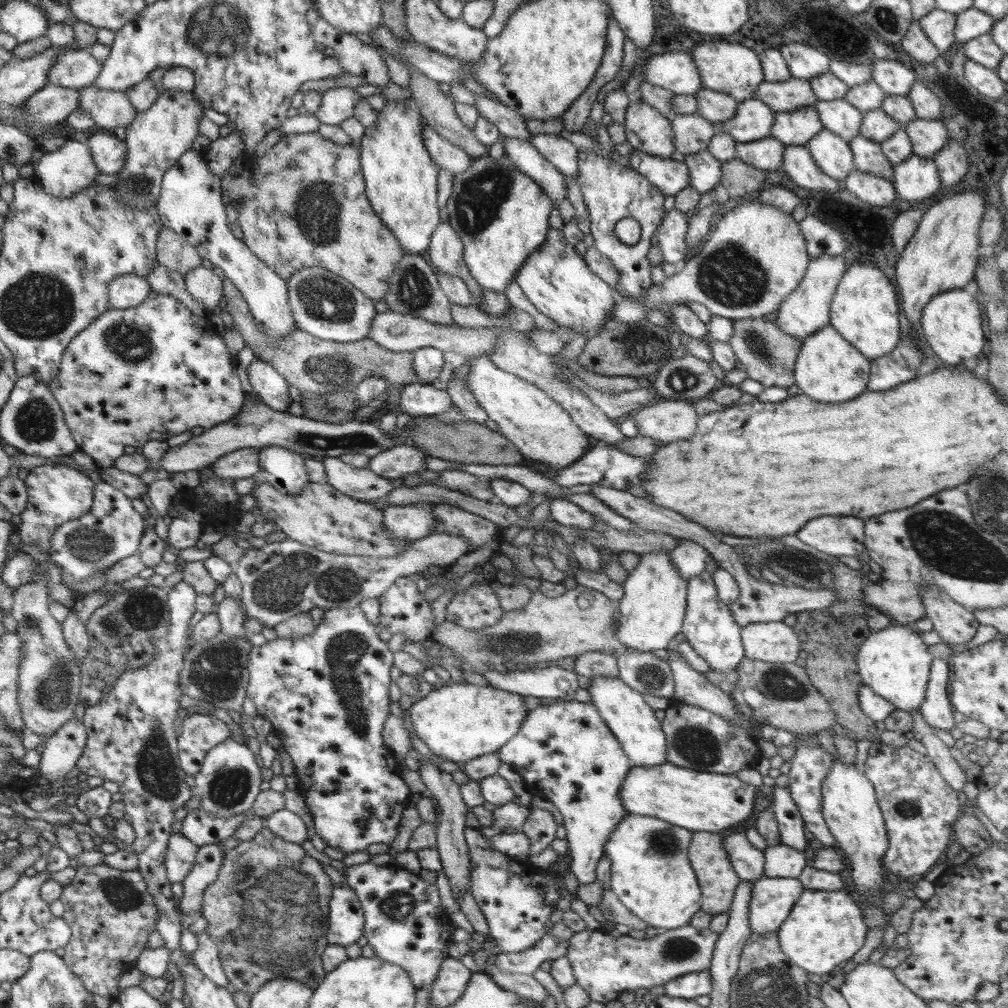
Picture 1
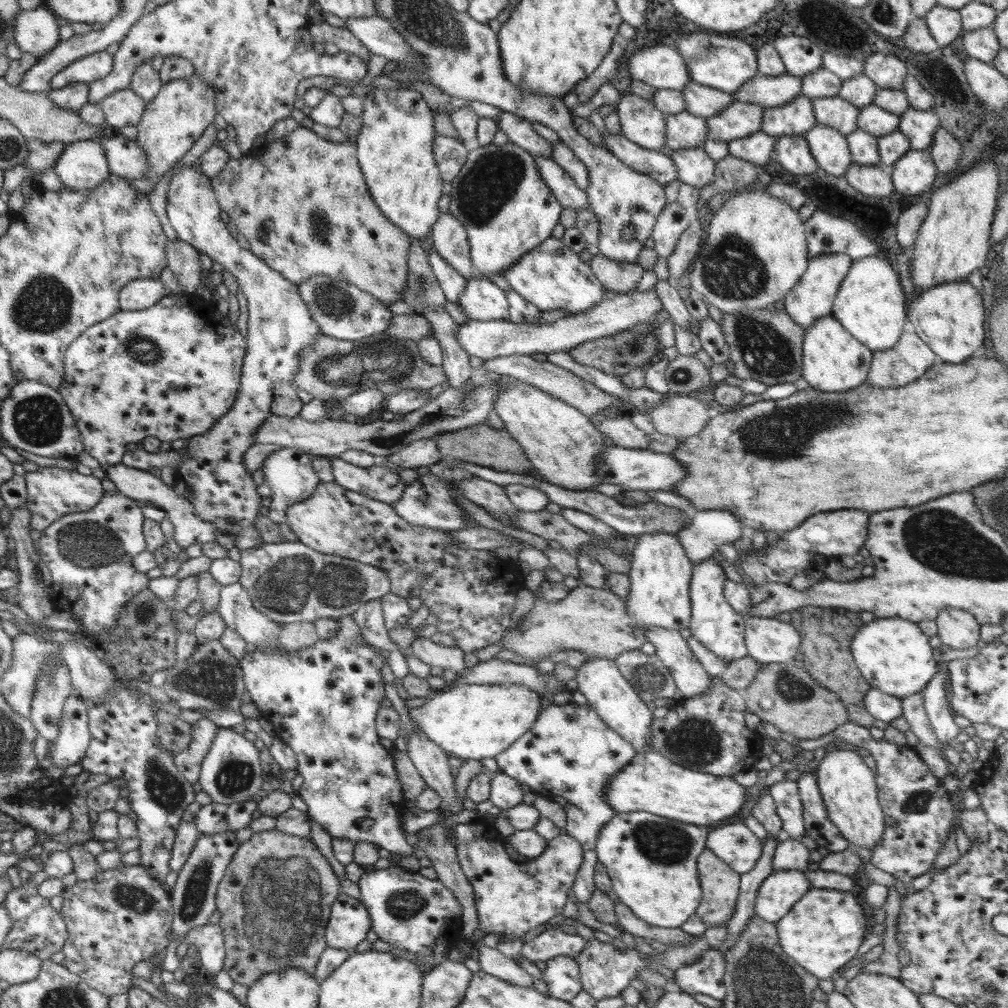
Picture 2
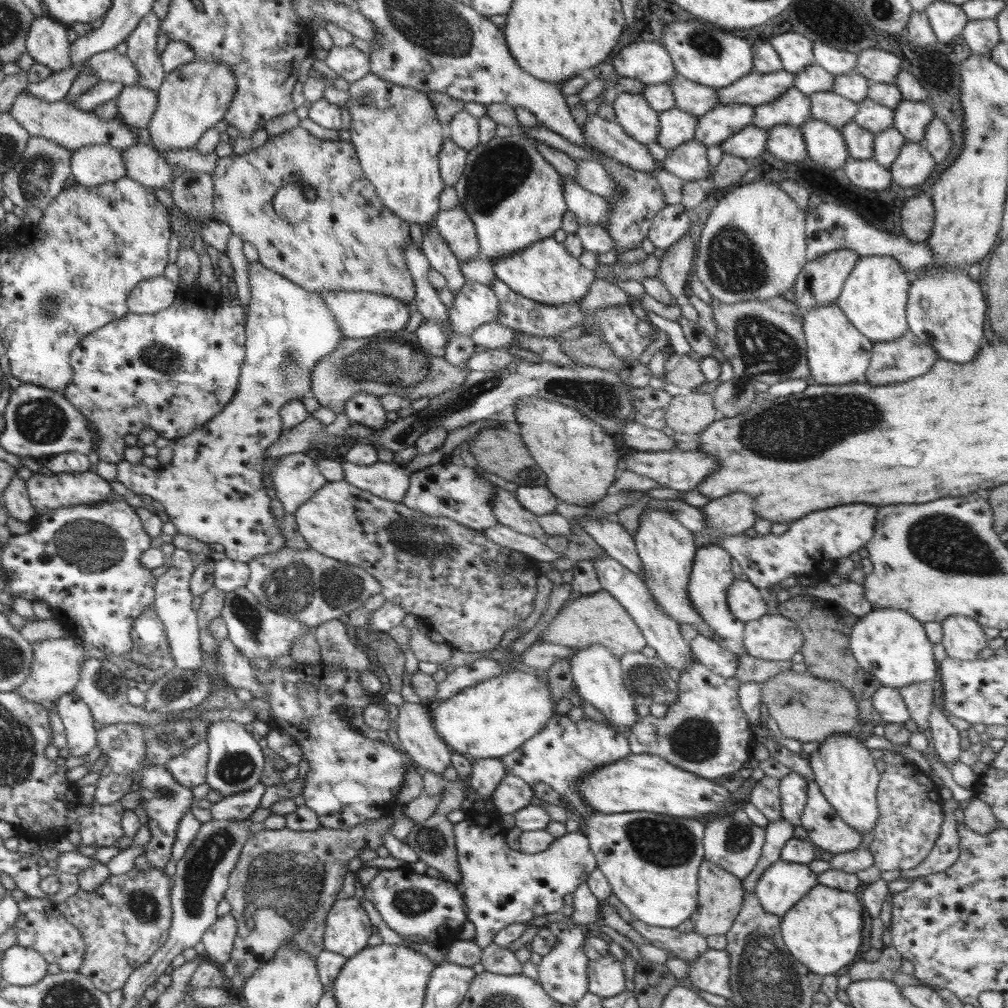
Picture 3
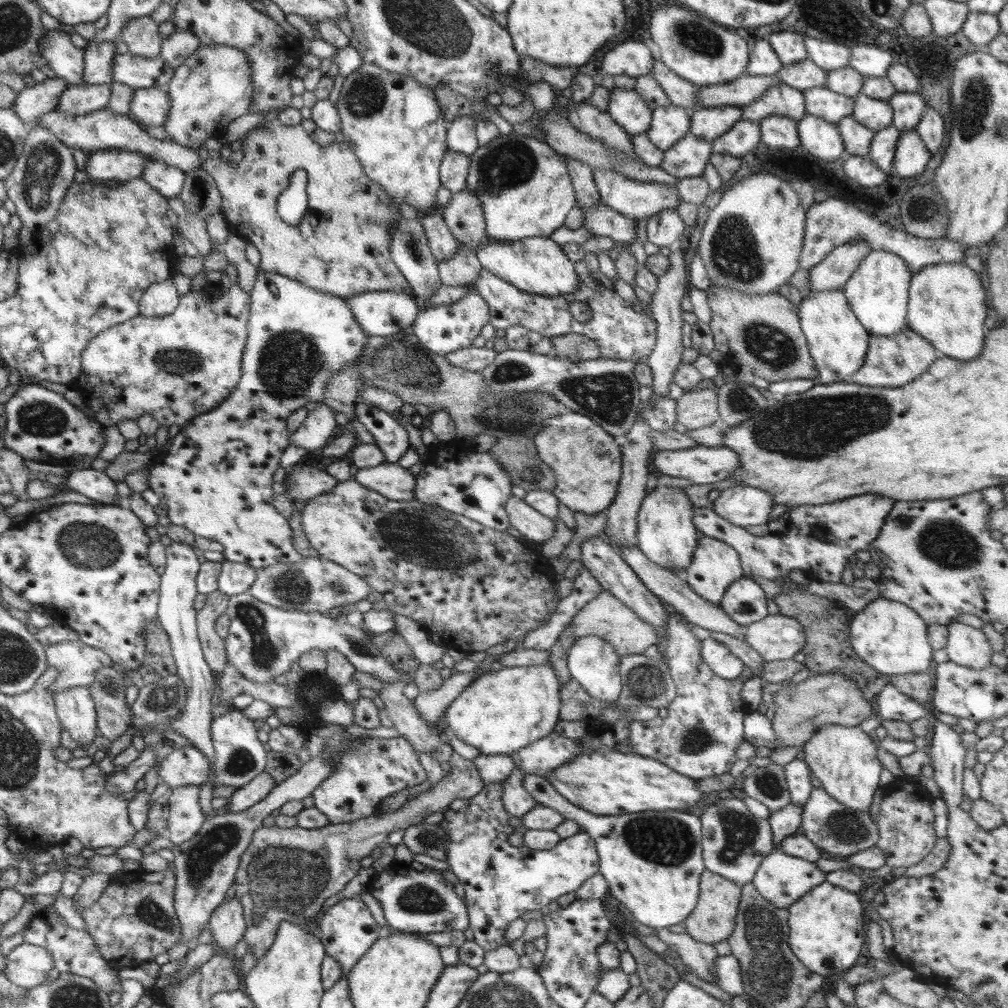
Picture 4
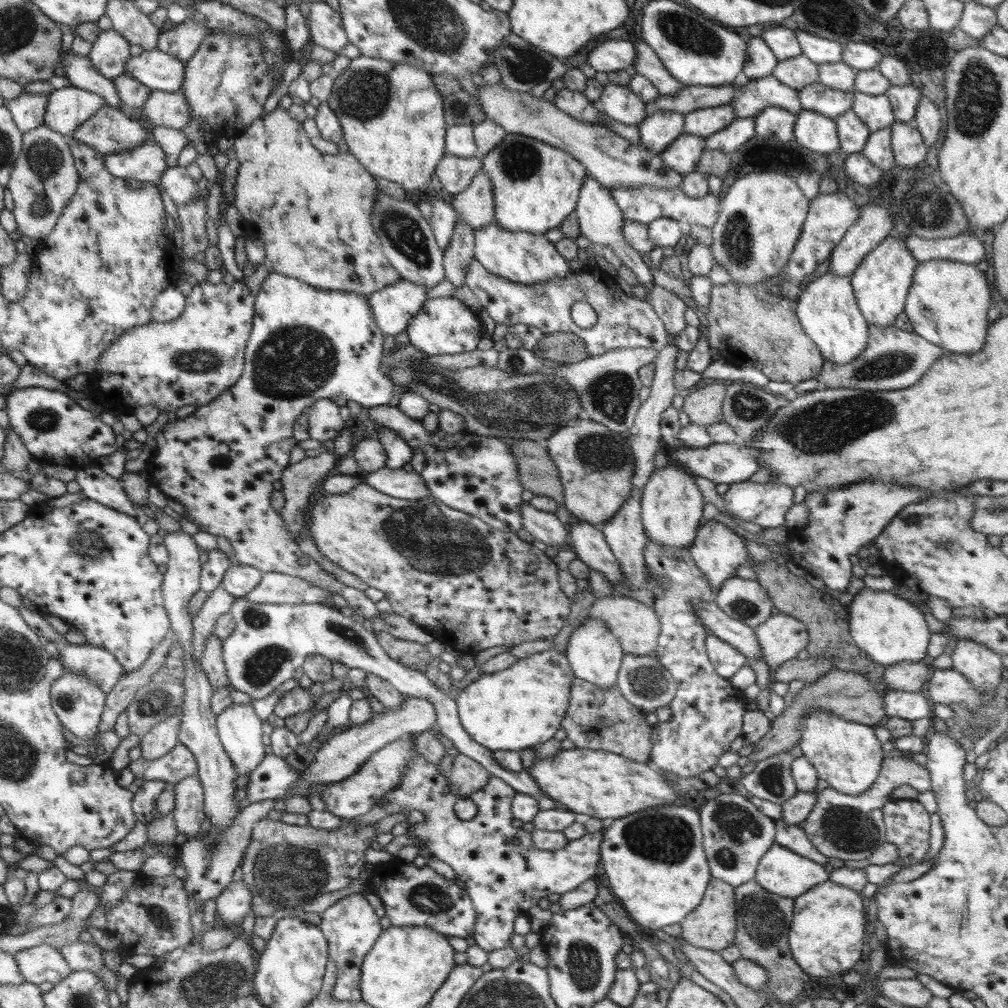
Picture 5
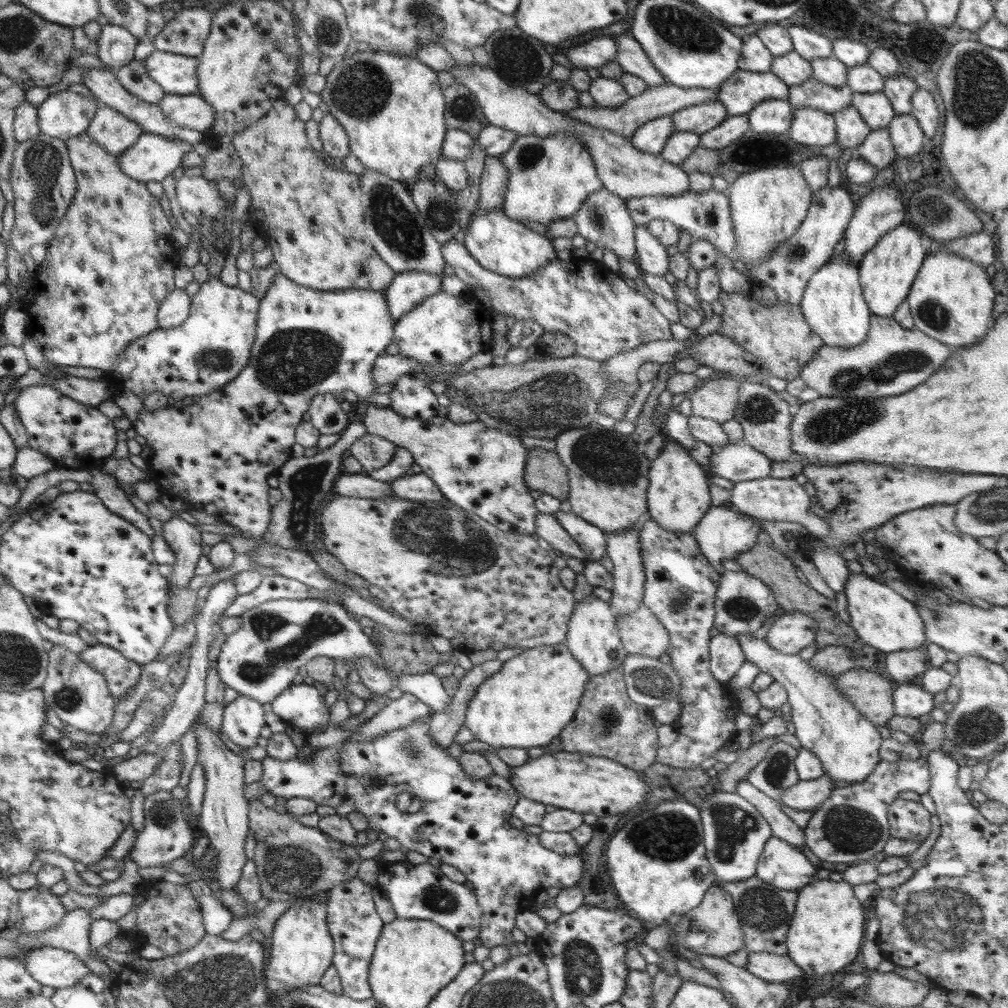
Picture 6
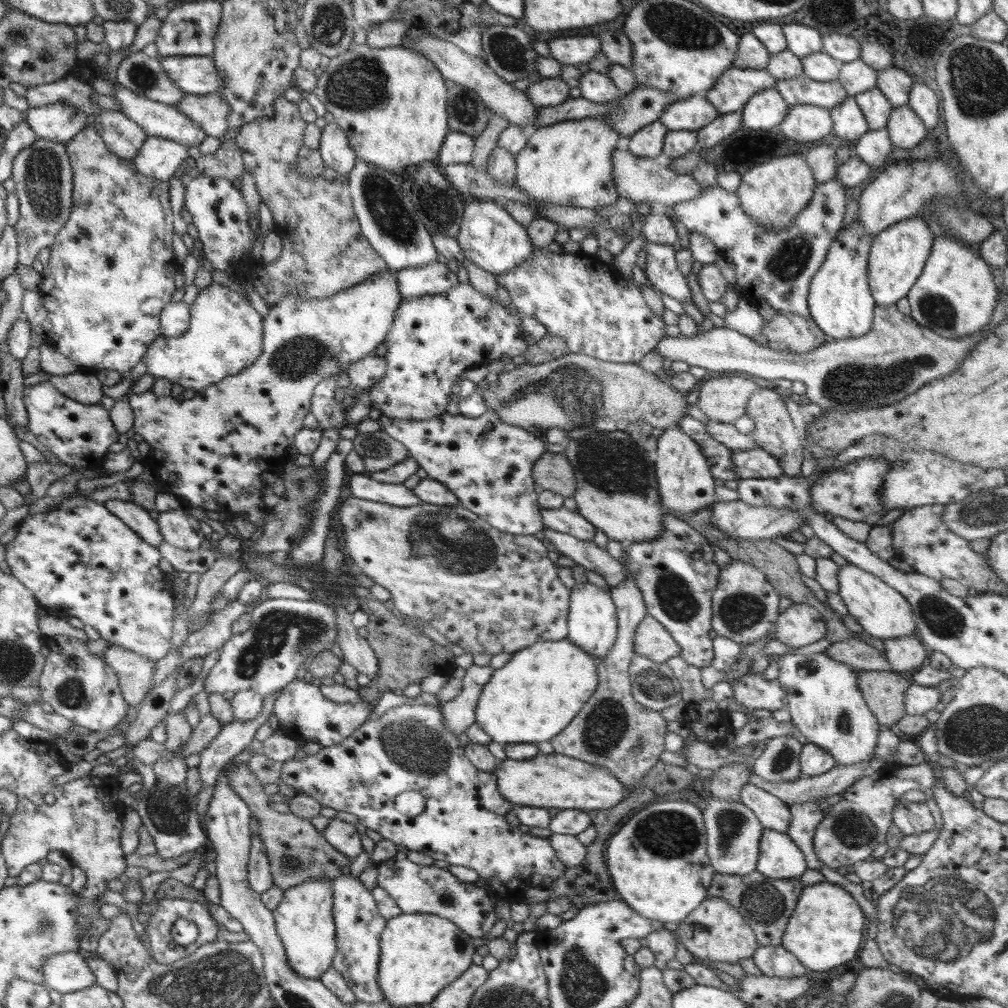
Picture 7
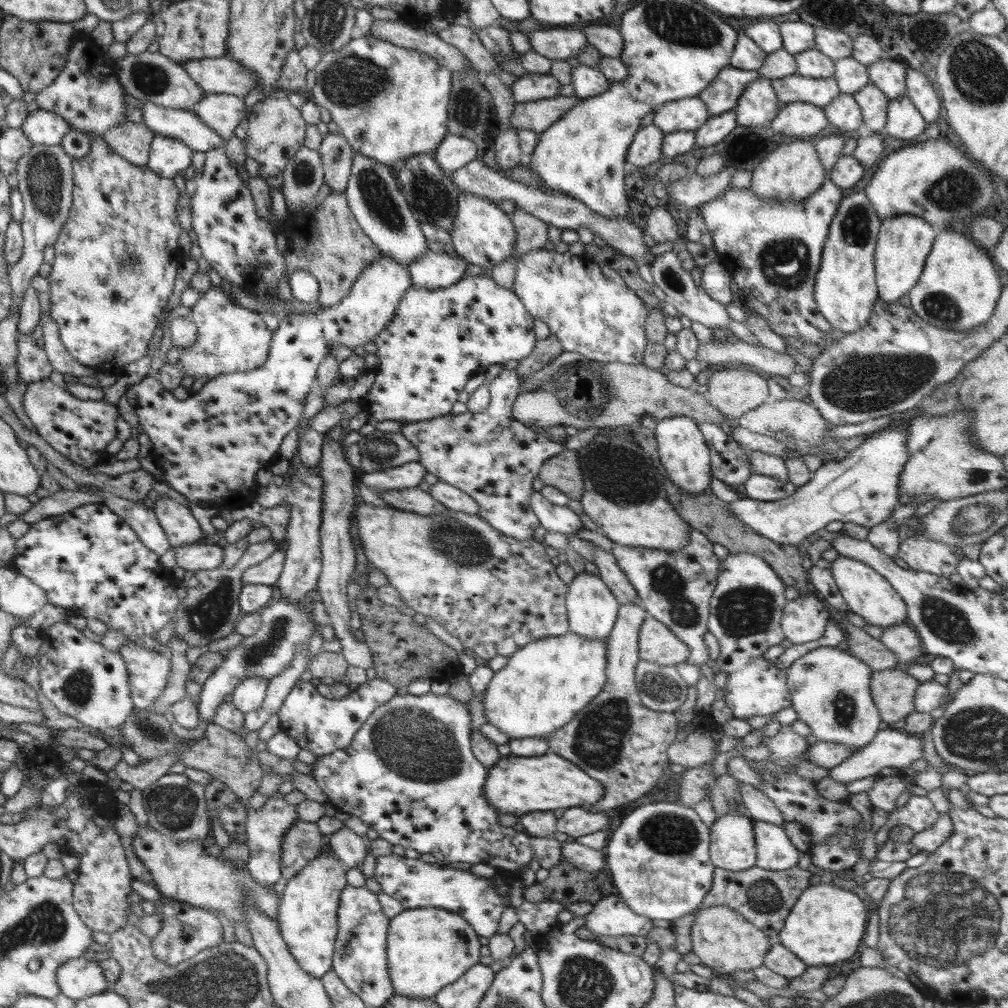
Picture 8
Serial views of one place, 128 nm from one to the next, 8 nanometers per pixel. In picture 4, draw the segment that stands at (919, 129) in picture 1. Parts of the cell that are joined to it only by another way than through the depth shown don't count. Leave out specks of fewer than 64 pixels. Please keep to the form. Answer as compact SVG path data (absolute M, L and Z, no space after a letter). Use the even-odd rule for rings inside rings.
M896 91L891 97L889 106L893 111L892 125L901 133L914 131L927 107L924 100L919 93L911 92Z

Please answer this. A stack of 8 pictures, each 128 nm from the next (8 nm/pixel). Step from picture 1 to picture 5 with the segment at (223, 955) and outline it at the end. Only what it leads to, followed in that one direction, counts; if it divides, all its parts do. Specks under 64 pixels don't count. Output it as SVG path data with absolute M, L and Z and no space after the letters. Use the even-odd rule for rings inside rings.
M457 753L447 777L451 788L450 794L468 798L474 789L480 788L488 782L490 774L475 760L464 756L464 754ZM268 817L256 822L242 861L243 879L252 894L254 918L270 918L270 914L278 914L278 909L287 910L323 893L348 888L352 880L360 876L362 866L367 862L364 852L371 846L372 840L376 840L377 835L376 824L362 827L354 825L350 820L343 821L336 830L315 829L310 825L296 826Z

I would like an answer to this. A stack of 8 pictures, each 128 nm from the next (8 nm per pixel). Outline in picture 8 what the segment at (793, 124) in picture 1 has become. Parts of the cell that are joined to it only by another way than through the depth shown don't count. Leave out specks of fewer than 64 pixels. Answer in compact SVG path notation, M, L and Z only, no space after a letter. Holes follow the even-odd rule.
M727 65L697 98L706 104L712 116L734 111L746 86L759 78L762 76L757 71L739 70Z

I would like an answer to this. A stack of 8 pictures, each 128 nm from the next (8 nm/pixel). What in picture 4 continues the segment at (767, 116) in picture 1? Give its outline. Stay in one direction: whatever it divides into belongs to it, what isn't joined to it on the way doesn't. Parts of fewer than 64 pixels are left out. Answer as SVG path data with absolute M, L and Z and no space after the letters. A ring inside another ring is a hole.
M736 106L700 108L691 112L690 116L689 132L711 143L742 120L742 108Z

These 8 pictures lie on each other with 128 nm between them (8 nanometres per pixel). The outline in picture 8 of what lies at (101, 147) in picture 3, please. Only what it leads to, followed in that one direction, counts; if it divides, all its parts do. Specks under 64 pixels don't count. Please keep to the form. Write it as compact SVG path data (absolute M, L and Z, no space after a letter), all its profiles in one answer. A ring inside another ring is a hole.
M155 135L146 167L162 178L173 180L178 172L190 171L192 151L178 139Z

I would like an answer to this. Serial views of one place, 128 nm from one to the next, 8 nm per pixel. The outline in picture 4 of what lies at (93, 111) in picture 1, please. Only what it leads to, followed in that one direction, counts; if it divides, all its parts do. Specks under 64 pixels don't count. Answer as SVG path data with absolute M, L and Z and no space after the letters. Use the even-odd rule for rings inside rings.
M160 87L135 89L130 103L131 119L144 128L164 126L170 111L166 92Z

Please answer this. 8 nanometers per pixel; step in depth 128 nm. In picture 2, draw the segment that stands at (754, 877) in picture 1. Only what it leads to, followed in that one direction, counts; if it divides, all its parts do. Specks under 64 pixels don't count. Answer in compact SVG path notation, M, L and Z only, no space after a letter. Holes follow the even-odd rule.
M744 821L739 823L727 822L707 833L706 848L711 850L718 858L721 858L726 864L730 865L732 870L740 874L751 871L757 860L761 857L763 844L759 838L746 826Z

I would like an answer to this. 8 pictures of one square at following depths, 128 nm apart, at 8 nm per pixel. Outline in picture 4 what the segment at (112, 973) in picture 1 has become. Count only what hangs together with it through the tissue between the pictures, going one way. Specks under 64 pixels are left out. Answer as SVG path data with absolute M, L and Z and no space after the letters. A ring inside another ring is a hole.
M140 868L134 873L116 876L92 906L83 908L73 902L75 909L86 923L86 932L96 941L102 958L117 975L121 968L134 968L155 959L182 938L181 924L174 908L175 884L176 877L171 868L162 872L146 872Z

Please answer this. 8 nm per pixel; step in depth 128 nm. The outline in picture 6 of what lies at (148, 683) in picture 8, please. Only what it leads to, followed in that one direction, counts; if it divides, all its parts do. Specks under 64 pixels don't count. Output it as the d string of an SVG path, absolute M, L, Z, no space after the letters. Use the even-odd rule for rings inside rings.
M96 644L78 654L80 660L90 668L103 674L108 688L116 700L123 698L139 680L141 666L128 662L118 650Z

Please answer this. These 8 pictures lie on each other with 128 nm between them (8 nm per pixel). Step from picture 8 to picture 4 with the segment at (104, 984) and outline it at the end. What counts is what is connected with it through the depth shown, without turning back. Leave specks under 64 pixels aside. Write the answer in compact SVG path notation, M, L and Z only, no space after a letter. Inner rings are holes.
M22 943L5 958L4 974L16 986L28 990L44 983L52 970L53 956L41 946Z

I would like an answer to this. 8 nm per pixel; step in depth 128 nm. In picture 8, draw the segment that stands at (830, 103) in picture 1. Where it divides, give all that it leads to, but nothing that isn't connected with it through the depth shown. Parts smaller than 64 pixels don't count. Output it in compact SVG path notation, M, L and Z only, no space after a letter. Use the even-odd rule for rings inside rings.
M799 73L771 80L771 86L784 104L806 102L826 107L841 93L834 77L808 78Z

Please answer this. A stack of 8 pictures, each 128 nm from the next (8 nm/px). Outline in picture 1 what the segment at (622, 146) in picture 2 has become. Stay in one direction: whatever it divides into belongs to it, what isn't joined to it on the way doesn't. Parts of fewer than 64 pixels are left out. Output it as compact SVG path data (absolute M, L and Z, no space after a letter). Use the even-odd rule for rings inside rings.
M634 149L629 155L632 170L639 172L666 196L676 196L690 185L690 172L681 161L652 156Z

